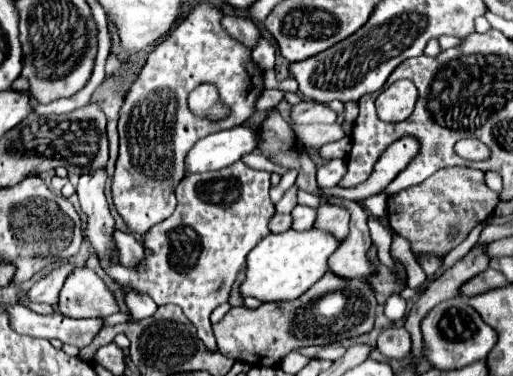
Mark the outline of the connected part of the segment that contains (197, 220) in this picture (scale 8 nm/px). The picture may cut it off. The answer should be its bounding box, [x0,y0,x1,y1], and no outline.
[76,161,274,351]

